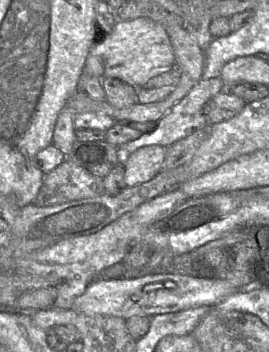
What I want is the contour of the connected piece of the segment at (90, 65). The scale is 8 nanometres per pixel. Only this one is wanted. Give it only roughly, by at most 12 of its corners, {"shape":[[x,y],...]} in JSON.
{"shape":[[161,24],[99,30],[83,69],[140,88],[175,68]]}

